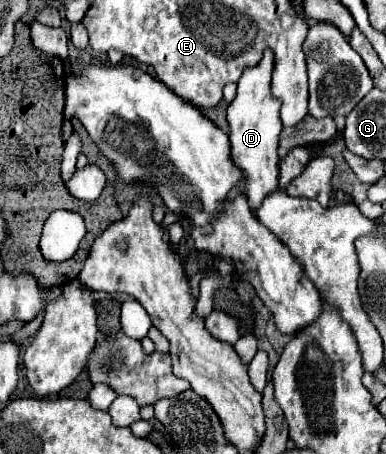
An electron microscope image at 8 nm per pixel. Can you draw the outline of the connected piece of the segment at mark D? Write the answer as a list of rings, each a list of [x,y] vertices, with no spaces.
[[[265,48],[259,64],[255,64],[253,68],[245,68],[243,76],[237,82],[237,96],[227,108],[231,156],[233,162],[245,172],[245,184],[241,184],[239,188],[243,188],[243,192],[247,194],[251,210],[259,208],[267,194],[279,190],[277,146],[283,125],[279,118],[281,102],[271,94],[271,72],[273,72],[273,52]]]

